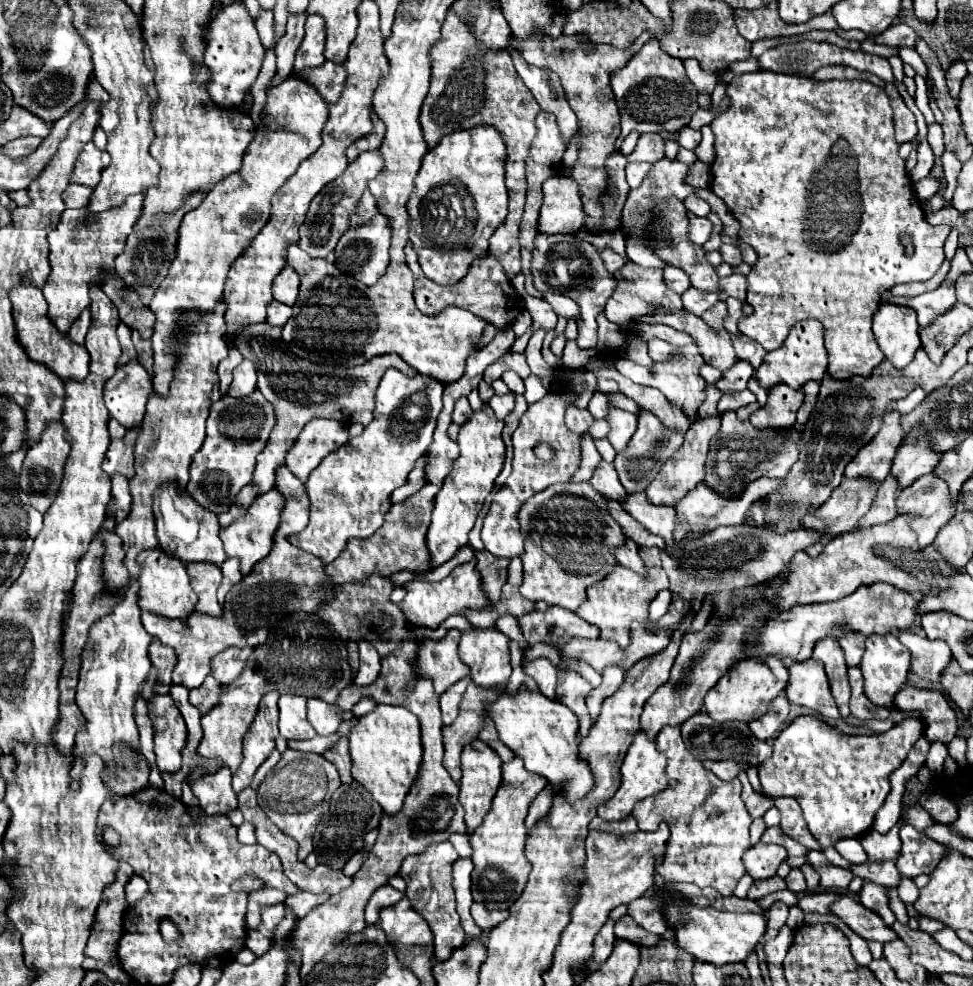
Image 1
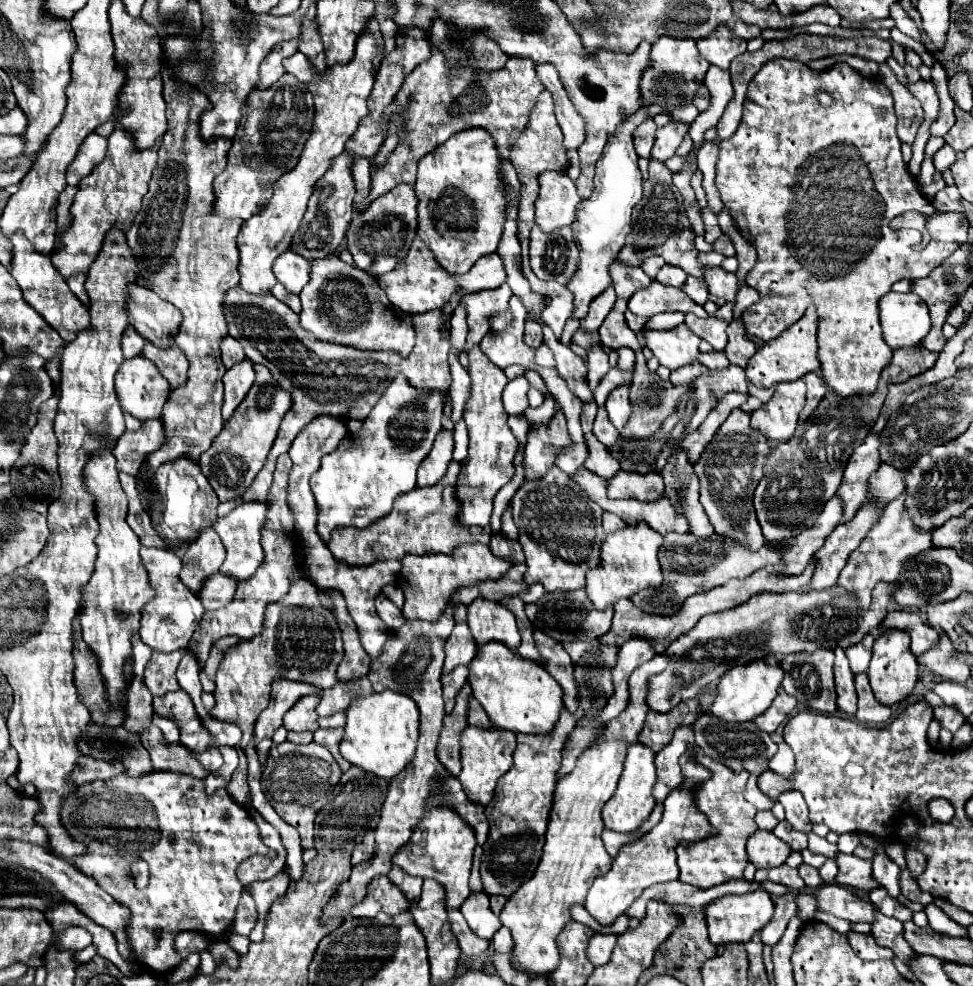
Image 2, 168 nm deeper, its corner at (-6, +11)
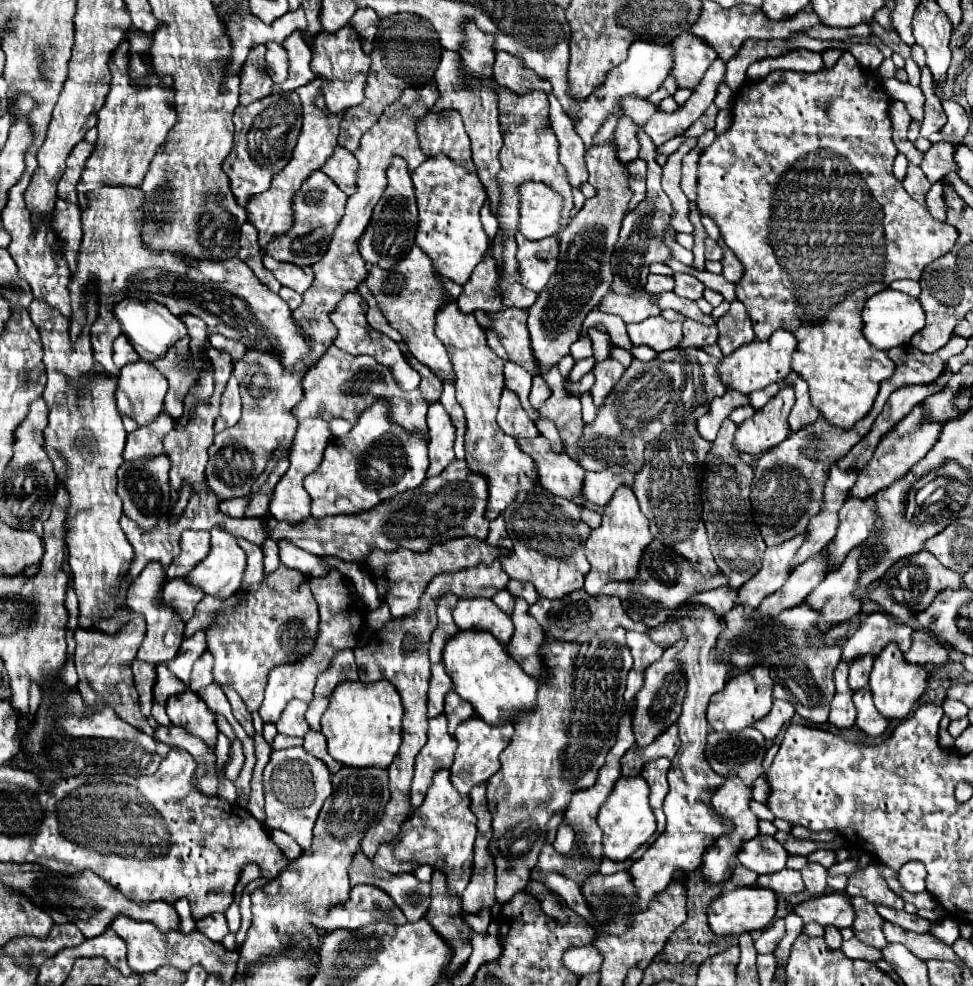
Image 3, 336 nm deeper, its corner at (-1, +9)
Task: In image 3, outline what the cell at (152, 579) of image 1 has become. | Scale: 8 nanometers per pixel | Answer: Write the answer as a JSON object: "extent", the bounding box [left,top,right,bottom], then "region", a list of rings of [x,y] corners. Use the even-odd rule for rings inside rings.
{"extent":[125,561,185,663],"region":[[[151,561],[137,579],[131,581],[129,589],[127,589],[127,599],[125,605],[135,611],[141,613],[145,617],[147,623],[147,633],[145,639],[137,651],[137,659],[145,661],[145,663],[167,663],[177,655],[177,649],[181,647],[183,641],[183,631],[185,631],[185,621],[175,613],[175,609],[171,605],[165,603],[163,599],[163,583],[165,583],[165,569],[161,563]]]}

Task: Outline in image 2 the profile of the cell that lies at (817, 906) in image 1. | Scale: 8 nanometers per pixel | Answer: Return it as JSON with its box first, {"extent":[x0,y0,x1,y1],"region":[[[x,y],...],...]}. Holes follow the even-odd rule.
{"extent":[796,893,816,923],"region":[[[800,893],[800,895],[796,897],[796,905],[798,905],[798,913],[796,913],[796,917],[798,917],[800,921],[806,923],[806,921],[814,919],[816,901],[814,901],[812,895],[808,895],[808,893]]]}

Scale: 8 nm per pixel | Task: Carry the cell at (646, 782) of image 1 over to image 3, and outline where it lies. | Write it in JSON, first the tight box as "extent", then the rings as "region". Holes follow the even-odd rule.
{"extent":[597,775,655,861],"region":[[[641,775],[621,777],[615,781],[611,797],[601,805],[597,823],[603,831],[603,855],[613,861],[627,859],[639,845],[655,833],[655,815],[649,807],[649,785]]]}

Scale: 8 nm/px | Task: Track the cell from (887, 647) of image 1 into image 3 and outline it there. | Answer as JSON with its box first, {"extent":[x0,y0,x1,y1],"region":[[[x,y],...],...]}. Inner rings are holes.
{"extent":[869,643,929,719],"region":[[[889,643],[873,659],[873,669],[871,669],[871,677],[869,677],[869,689],[873,693],[873,703],[875,703],[877,711],[885,719],[905,719],[911,713],[915,701],[923,695],[925,685],[927,685],[927,677],[929,677],[929,673],[923,665],[907,663],[899,645]]]}

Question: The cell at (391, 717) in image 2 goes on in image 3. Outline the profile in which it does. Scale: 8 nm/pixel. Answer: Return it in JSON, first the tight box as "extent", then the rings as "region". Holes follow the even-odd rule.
{"extent":[321,681,403,769],"region":[[[387,681],[337,685],[329,699],[329,709],[321,719],[321,731],[327,737],[329,755],[347,767],[381,767],[387,769],[397,755],[403,739],[403,701]]]}

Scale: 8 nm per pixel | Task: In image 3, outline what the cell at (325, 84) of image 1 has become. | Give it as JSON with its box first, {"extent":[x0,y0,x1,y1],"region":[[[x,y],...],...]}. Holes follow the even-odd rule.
{"extent":[265,43,289,83],"region":[[[273,43],[273,45],[267,45],[267,49],[269,49],[267,55],[265,55],[265,59],[267,59],[267,73],[269,73],[269,77],[275,83],[283,83],[287,79],[287,69],[289,69],[285,47]]]}

